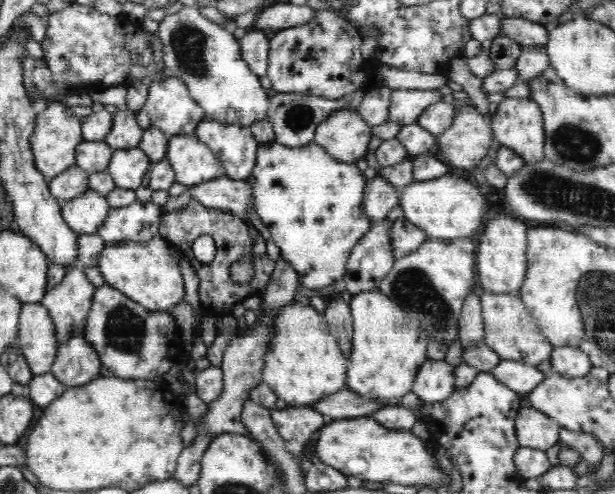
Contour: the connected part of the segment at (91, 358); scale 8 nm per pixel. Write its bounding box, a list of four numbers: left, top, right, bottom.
[50,335,101,388]

